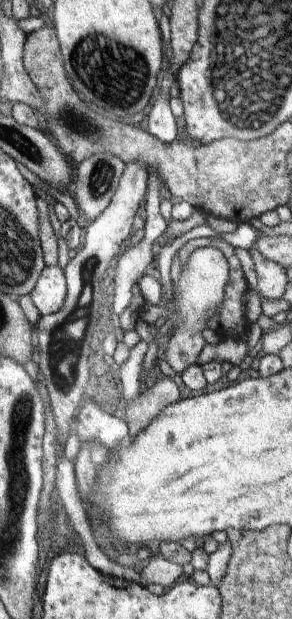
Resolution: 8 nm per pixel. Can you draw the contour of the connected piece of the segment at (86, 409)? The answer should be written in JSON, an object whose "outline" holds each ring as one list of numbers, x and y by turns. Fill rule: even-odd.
{"outline":[[92,398,84,399,72,429,81,444,97,442,108,450,116,448,129,435,127,422,100,409]]}

